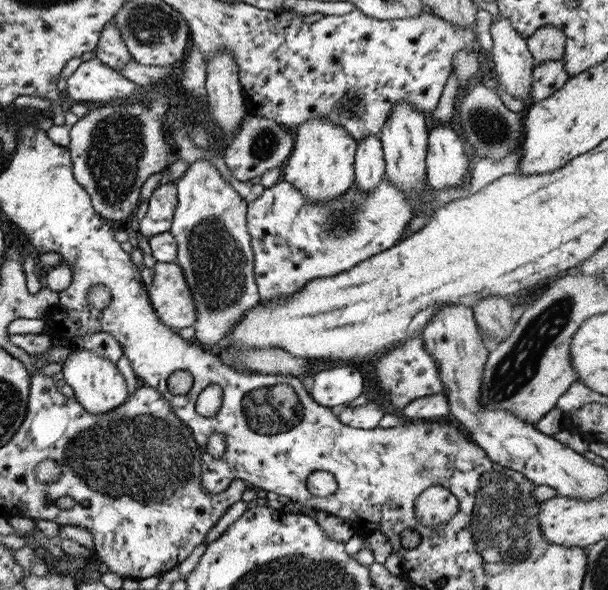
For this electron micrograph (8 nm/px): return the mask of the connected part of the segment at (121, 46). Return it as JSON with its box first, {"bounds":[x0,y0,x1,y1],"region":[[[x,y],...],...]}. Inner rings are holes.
{"bounds":[94,19,131,70],"region":[[[114,19],[104,25],[98,47],[94,52],[96,58],[114,70],[119,70],[119,68],[128,64],[131,59],[130,52],[128,52],[126,44],[120,36],[120,30],[118,30],[118,25],[114,22]]]}

